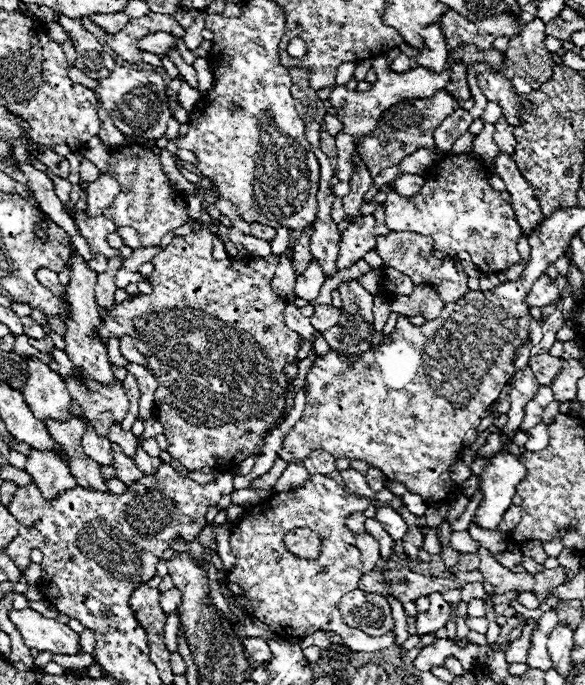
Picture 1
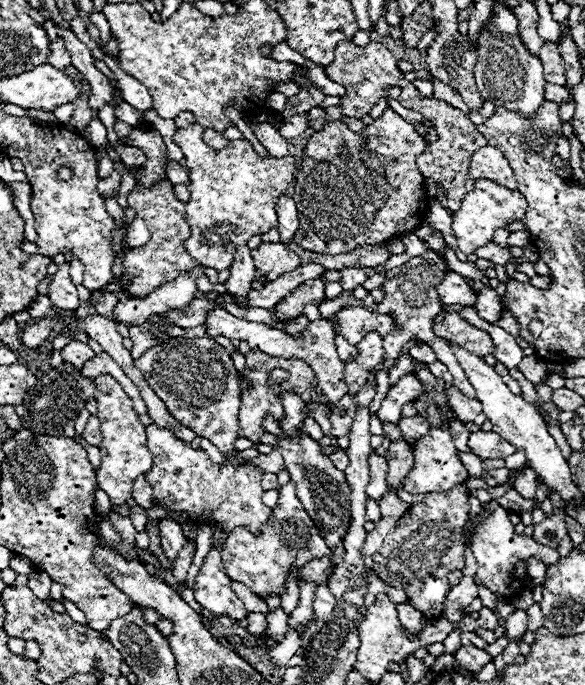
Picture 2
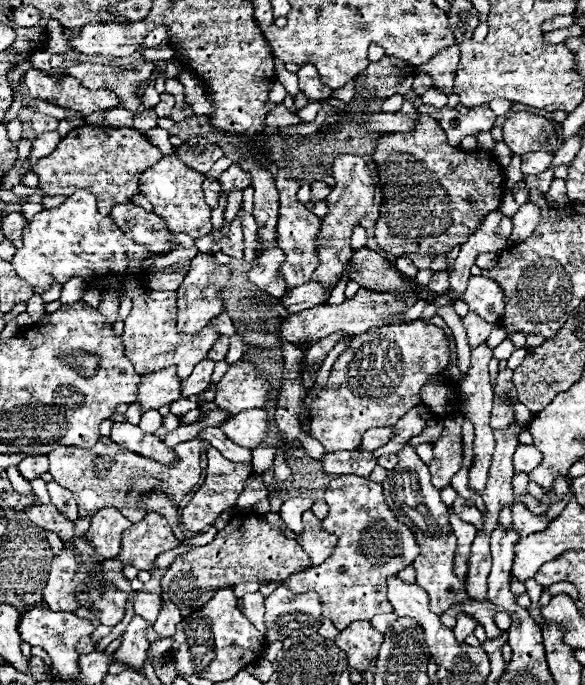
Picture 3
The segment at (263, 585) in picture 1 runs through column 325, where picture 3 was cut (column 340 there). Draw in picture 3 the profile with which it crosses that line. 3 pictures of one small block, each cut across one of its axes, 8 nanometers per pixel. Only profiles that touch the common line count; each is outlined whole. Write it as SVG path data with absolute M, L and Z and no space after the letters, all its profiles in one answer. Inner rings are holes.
M342 474L334 478L324 494L330 512L322 528L340 538L338 548L324 564L304 568L282 582L294 594L316 592L322 600L322 616L332 620L338 630L348 628L356 620L372 620L376 614L392 612L392 604L386 598L386 580L398 576L420 554L410 528L398 522L378 492L378 482L364 476Z

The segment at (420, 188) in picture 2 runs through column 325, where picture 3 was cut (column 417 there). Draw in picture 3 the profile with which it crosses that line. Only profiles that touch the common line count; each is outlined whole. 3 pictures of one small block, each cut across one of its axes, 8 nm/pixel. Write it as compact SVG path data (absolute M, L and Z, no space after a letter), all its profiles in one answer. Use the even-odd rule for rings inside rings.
M422 116L420 118L420 124L412 130L412 132L392 132L392 134L386 134L386 138L380 138L378 146L376 146L376 152L372 154L372 160L378 164L378 176L380 176L380 190L382 190L382 206L380 206L380 218L376 222L376 242L382 250L394 254L394 256L404 256L404 254L424 254L424 256L438 256L438 254L450 254L454 246L460 246L464 244L464 240L468 240L468 236L472 236L476 230L478 230L478 224L480 220L492 212L492 210L498 210L500 202L502 202L502 196L504 196L504 174L502 174L502 168L498 166L496 168L496 158L490 154L490 152L462 152L460 148L454 148L446 142L446 134L442 132L442 128L438 126L436 120L432 120L430 116Z

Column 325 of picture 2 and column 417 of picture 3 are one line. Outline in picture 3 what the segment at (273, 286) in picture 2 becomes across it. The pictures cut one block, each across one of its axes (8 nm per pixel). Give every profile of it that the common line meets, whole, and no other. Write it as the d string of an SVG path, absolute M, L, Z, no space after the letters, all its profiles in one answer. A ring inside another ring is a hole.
M406 256L398 258L394 266L396 266L402 274L406 274L406 276L410 276L410 278L414 278L414 276L418 274L418 268L416 268L416 266L412 264L412 260L410 260L410 258L406 258Z

